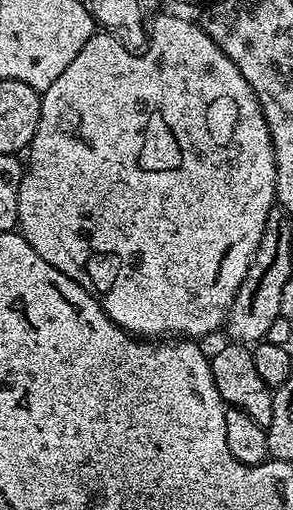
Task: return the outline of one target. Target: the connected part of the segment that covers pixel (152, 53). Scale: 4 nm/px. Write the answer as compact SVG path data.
M160 17L153 25L151 22L150 40L143 50L144 57L139 57L141 55L139 52L129 49L107 32L100 31L93 35L84 44L82 51L78 51L78 55L74 55L74 63L70 63L70 67L66 67L66 71L62 71L62 75L58 75L58 79L54 79L54 83L50 83L50 87L43 90L40 99L38 131L34 131L34 139L26 150L24 174L22 183L18 187L18 219L16 223L18 232L26 239L26 243L30 243L30 247L34 247L34 251L38 251L38 255L42 255L42 259L46 259L46 263L50 263L50 267L62 271L62 275L74 279L74 283L78 283L78 287L82 287L88 294L95 297L102 307L102 311L106 311L106 315L110 315L110 319L117 327L125 329L127 333L141 339L201 339L200 337L210 336L219 325L221 328L227 322L228 312L234 303L234 295L238 295L238 287L242 287L242 279L246 279L246 271L254 259L254 251L258 251L258 243L264 234L266 219L276 205L276 160L270 131L266 127L266 119L262 115L262 107L258 103L250 83L246 83L246 79L242 79L242 71L238 71L238 67L234 67L234 63L222 51L222 47L218 47L218 43L214 43L214 39L210 39L210 35L206 35L203 27L195 20L192 21L187 21L184 17Z

